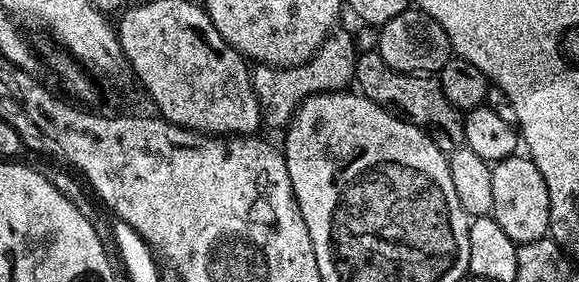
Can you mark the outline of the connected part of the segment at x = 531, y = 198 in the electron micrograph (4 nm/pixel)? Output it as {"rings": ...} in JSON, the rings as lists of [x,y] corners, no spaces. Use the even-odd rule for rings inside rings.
{"rings":[[[514,156],[496,163],[491,172],[491,189],[493,195],[492,217],[511,236],[515,243],[534,242],[546,237],[549,232],[549,209],[551,200],[547,196],[547,184],[535,168],[532,158]]]}

